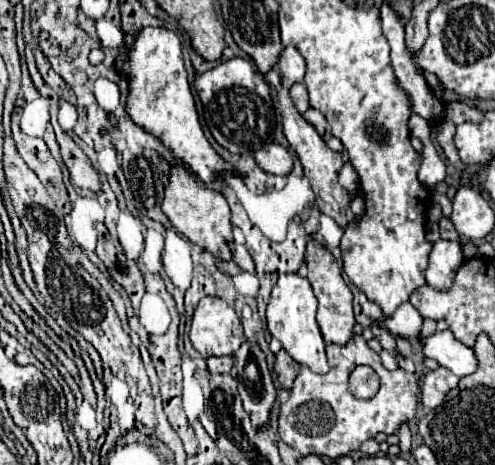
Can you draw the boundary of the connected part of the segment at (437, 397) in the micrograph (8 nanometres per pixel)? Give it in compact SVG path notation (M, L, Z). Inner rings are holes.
M437 367L433 371L429 371L423 377L421 383L421 401L425 407L435 409L437 405L443 403L445 395L449 393L449 389L453 389L459 383L459 377L455 373L451 373L445 367Z

